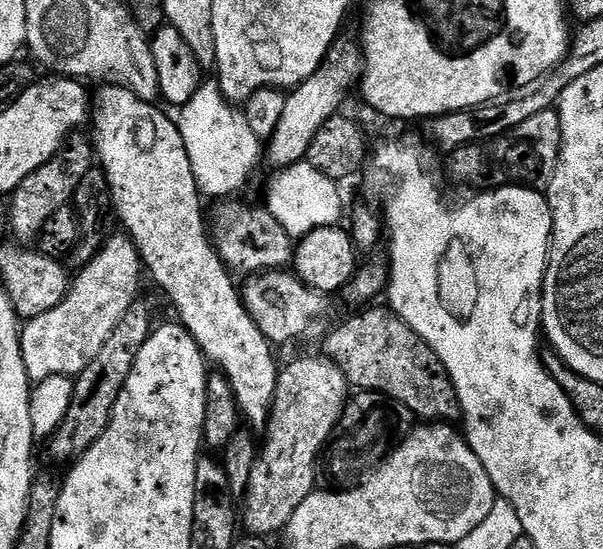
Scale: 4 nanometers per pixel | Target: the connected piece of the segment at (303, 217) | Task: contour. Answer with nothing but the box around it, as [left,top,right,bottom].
[266,160,344,240]

